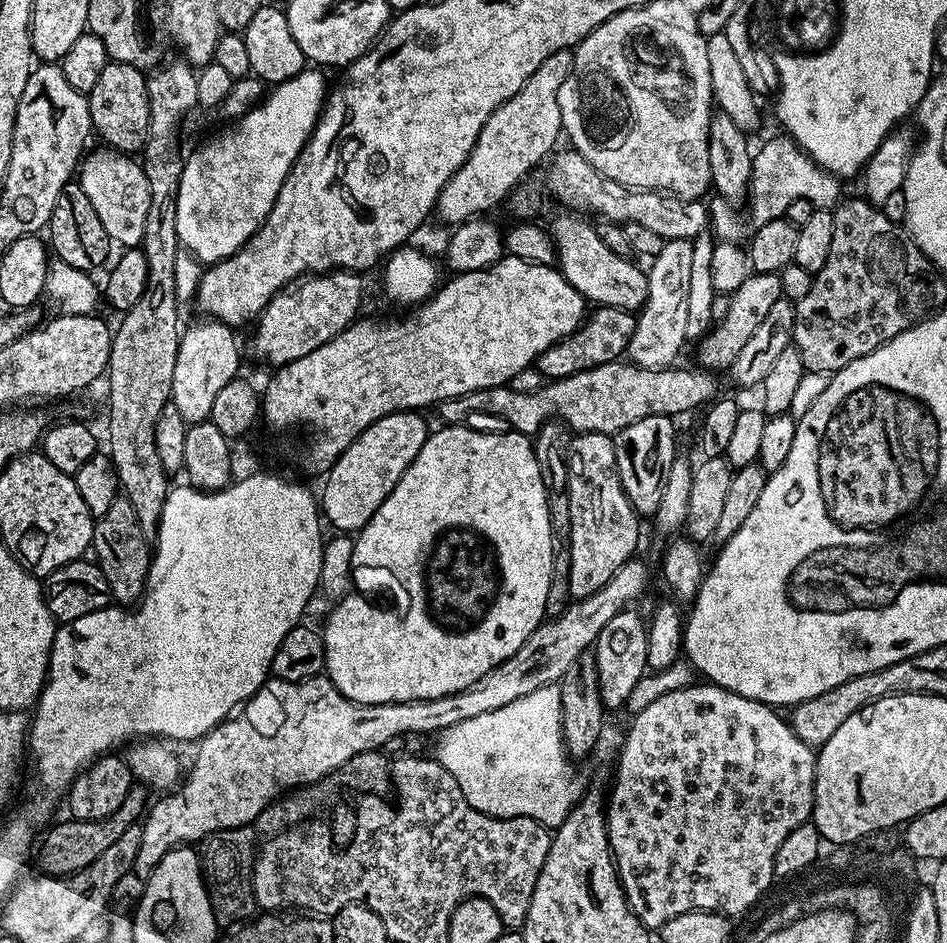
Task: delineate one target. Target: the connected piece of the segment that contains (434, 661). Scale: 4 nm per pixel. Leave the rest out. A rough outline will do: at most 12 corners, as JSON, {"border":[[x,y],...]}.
{"border":[[440,426],[355,533],[324,672],[466,691],[546,620],[527,435]]}

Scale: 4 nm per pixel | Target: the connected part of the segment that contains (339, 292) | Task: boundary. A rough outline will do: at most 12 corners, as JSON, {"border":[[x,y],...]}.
{"border":[[333,270],[281,288],[257,354],[294,362],[361,315],[364,278]]}

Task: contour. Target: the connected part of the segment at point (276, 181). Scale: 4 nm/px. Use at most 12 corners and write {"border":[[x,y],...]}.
{"border":[[275,85],[187,153],[178,238],[211,266],[262,226],[326,103]]}

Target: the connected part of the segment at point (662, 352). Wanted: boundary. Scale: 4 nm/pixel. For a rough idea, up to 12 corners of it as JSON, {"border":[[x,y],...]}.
{"border":[[665,241],[626,349],[671,367],[687,345],[692,241]]}

